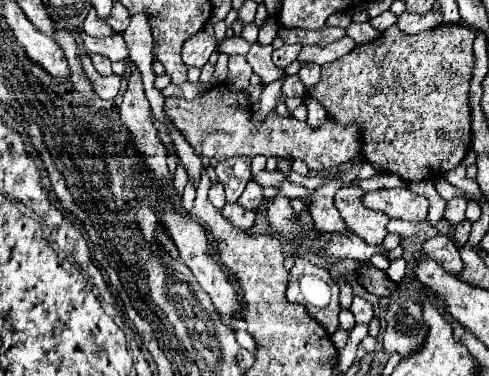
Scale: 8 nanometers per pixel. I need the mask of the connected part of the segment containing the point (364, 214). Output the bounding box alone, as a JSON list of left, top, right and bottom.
[334,186,388,246]

